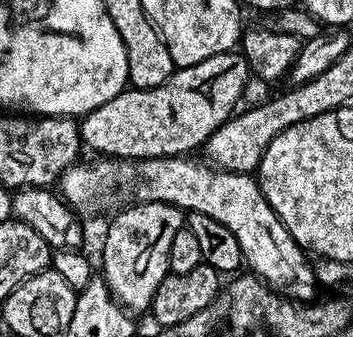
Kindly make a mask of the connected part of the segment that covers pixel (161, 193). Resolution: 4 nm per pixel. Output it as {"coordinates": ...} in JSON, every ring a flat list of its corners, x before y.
{"coordinates":[[181,155,149,157,137,162,131,159,96,159,100,161,92,161,89,165,77,163,60,174,58,189,69,206,81,215,106,208,118,189,132,184,137,202,161,201,176,205,185,214,210,215,210,219,218,219,222,227,234,231,234,239,238,239,238,247,242,247,244,265,252,268,249,270,261,281,293,301,313,300,318,293,313,262,308,261,309,254,300,248,262,195,259,180,251,173,231,173,207,160,195,161,194,158]]}

